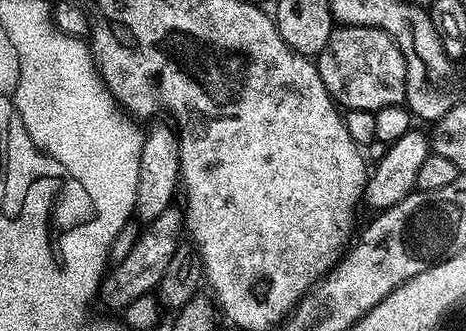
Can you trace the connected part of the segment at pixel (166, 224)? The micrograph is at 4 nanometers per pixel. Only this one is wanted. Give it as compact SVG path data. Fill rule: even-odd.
M172 205L164 209L160 217L149 220L143 226L136 245L132 245L128 252L128 257L109 268L100 288L100 299L108 306L125 309L132 301L136 301L136 297L144 297L157 288L158 282L164 277L164 269L168 269L172 262L172 253L176 253L178 244L184 239L184 215L179 211L177 206Z

